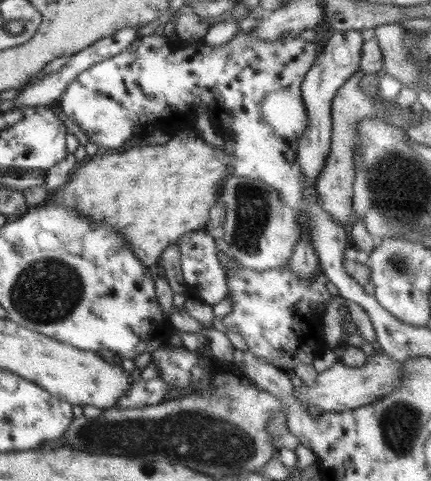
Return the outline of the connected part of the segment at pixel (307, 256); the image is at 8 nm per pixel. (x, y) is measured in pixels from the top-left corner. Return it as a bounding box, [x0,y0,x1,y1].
[286,211,321,285]

